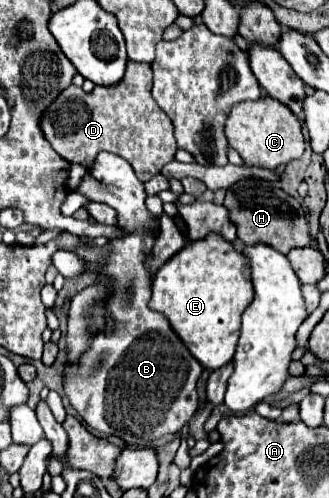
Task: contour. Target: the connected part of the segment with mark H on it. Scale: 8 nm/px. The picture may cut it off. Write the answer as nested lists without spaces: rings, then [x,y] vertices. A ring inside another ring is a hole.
[[[243,179],[243,183],[235,183],[235,187],[227,191],[225,207],[229,209],[231,221],[237,227],[237,237],[243,245],[265,243],[287,255],[291,249],[309,247],[311,243],[309,223],[305,215],[301,215],[301,203],[273,183],[263,183],[259,179]]]

